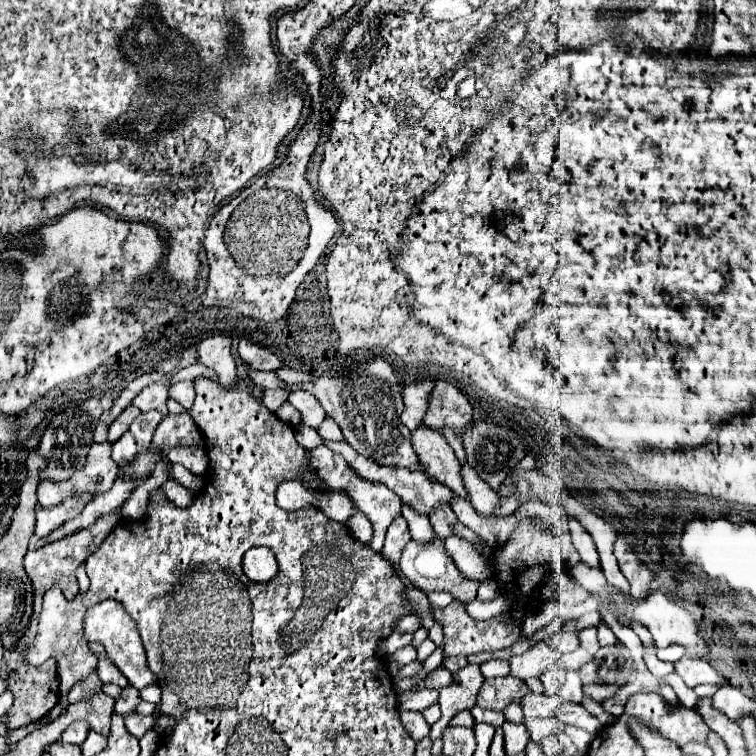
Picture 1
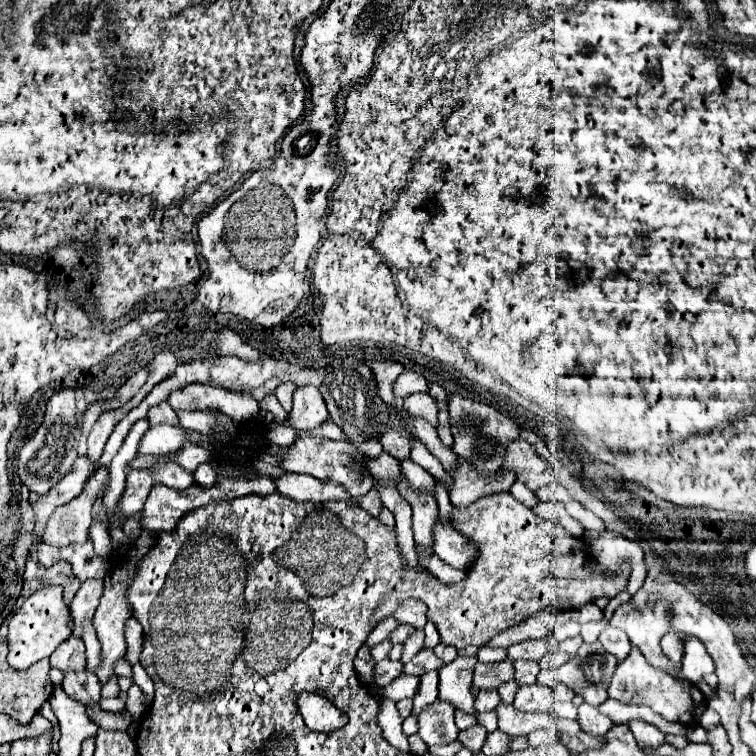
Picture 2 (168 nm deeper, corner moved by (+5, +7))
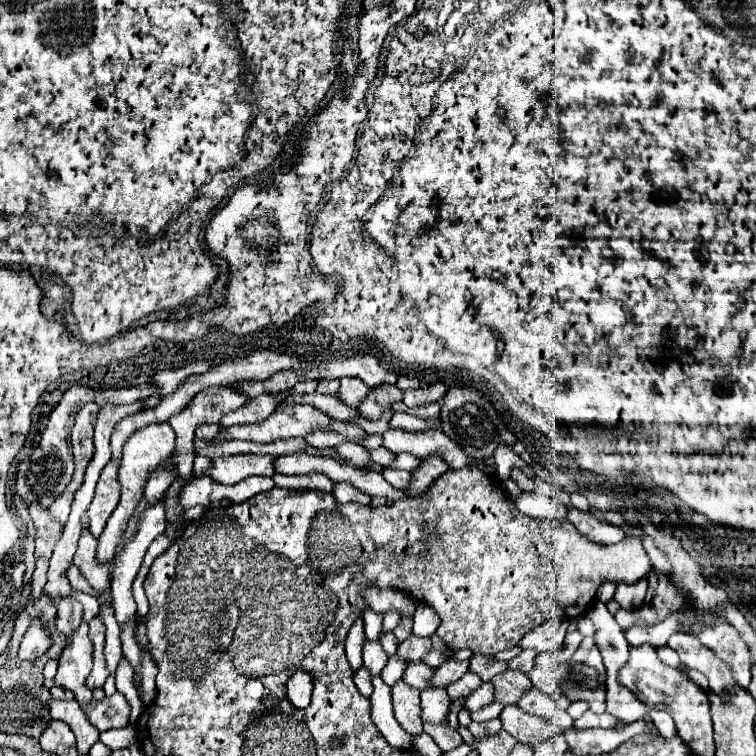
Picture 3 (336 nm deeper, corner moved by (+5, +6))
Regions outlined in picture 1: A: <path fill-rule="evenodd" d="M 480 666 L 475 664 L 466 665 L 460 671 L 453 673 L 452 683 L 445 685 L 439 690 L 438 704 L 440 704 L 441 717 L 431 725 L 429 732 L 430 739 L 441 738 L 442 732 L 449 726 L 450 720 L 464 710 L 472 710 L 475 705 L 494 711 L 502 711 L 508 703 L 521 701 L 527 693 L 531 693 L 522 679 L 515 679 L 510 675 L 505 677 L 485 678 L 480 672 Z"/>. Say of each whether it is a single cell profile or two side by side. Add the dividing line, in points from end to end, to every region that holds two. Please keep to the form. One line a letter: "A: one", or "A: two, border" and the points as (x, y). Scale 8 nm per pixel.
A: two, border (485, 678), (479, 688), (476, 698), (477, 704)

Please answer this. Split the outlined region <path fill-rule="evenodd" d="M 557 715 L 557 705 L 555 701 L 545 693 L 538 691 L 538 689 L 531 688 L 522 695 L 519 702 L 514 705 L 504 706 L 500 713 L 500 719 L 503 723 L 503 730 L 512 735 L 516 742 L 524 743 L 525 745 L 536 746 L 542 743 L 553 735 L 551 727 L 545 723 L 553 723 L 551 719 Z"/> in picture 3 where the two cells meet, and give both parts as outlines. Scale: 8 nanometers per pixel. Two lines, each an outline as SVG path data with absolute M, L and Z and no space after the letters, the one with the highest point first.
M535 688L526 691L516 704L522 711L526 711L529 715L543 718L543 720L549 721L549 723L553 723L551 719L557 715L555 701L549 695Z
M517 704L504 706L500 713L503 730L512 735L516 742L536 746L553 735L551 727L543 718L529 715L522 711Z

